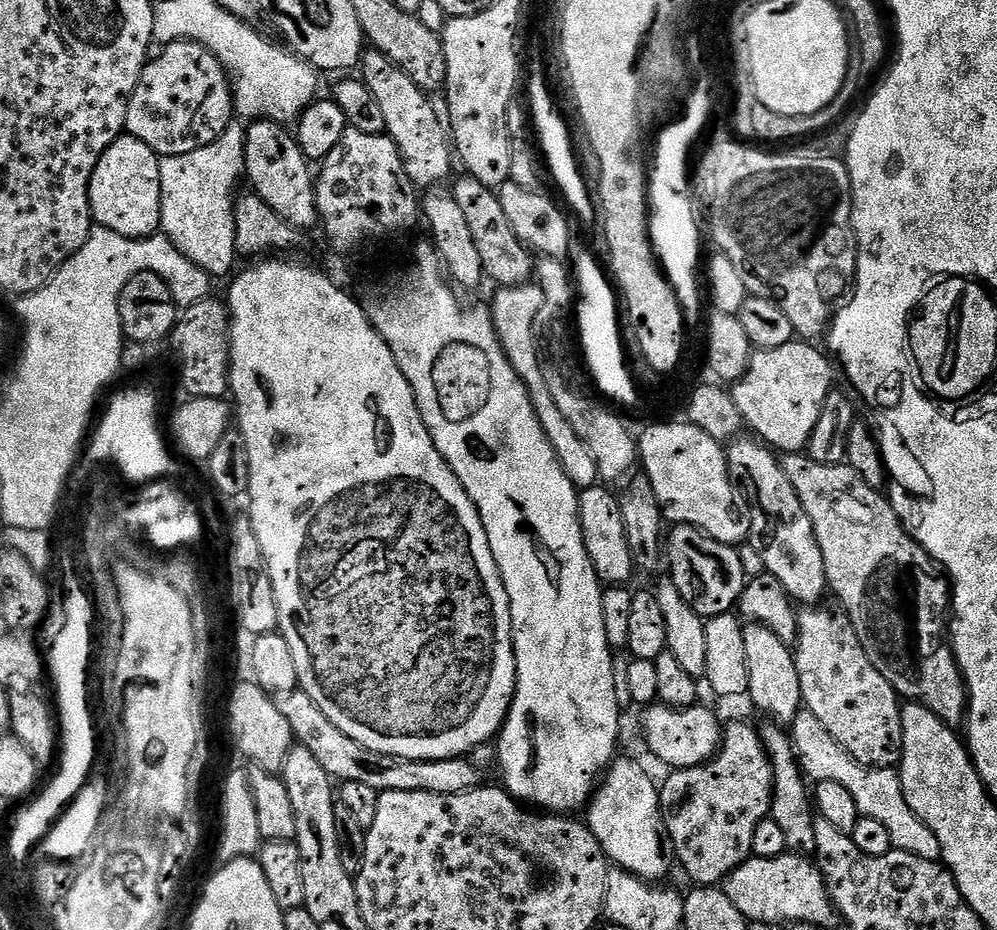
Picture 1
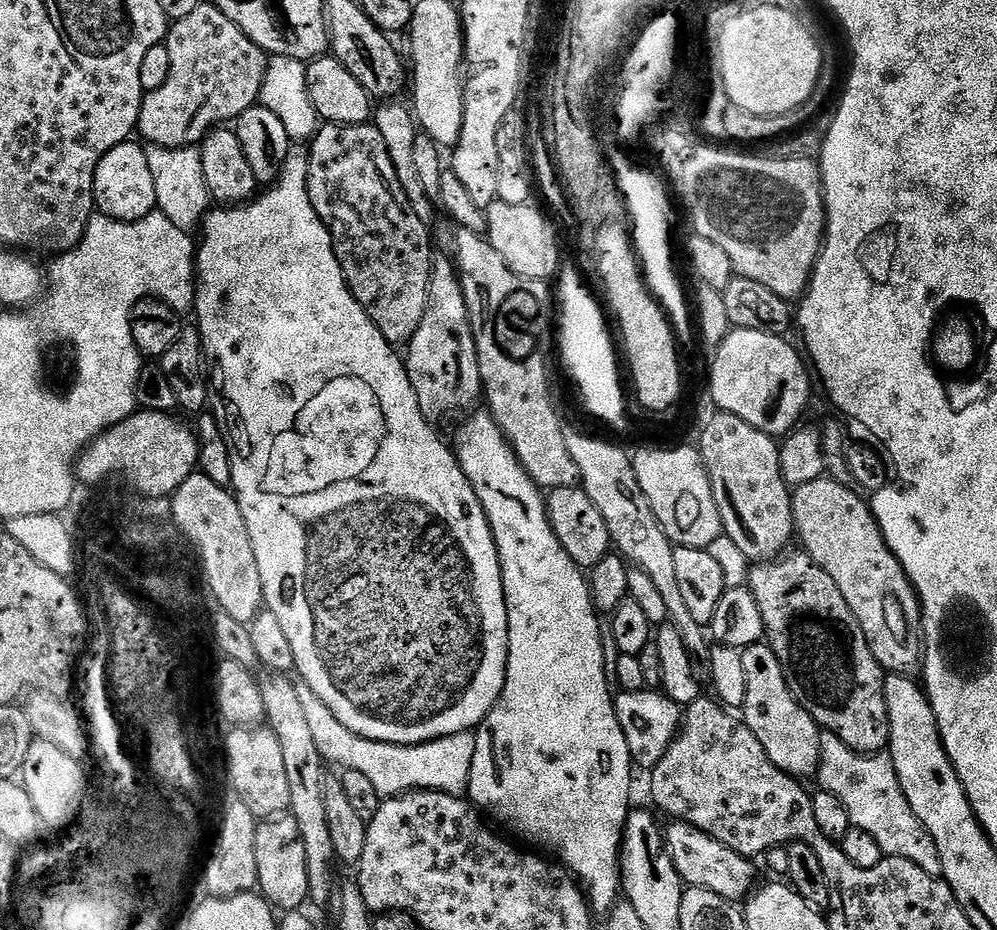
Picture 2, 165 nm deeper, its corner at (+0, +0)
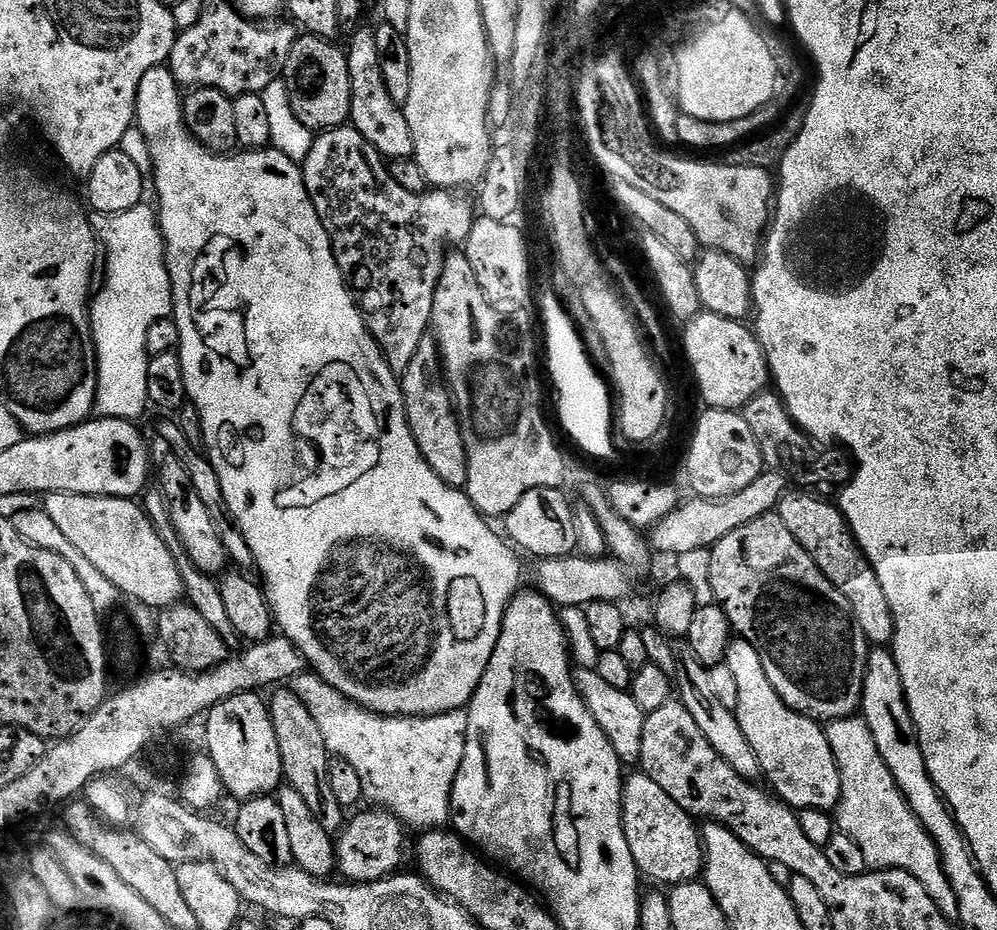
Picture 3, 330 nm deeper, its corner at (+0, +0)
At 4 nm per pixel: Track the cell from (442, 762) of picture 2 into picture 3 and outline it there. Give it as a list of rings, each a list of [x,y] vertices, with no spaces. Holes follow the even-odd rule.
[[[308,670],[291,680],[290,690],[302,698],[302,702],[306,702],[306,710],[310,710],[318,730],[322,730],[322,738],[326,741],[329,753],[335,759],[345,760],[354,766],[358,778],[362,778],[364,800],[372,803],[369,805],[391,812],[409,829],[440,830],[449,823],[454,778],[458,778],[462,754],[466,754],[467,711],[447,712],[441,716],[379,716],[346,698],[346,694],[338,694],[334,686]]]

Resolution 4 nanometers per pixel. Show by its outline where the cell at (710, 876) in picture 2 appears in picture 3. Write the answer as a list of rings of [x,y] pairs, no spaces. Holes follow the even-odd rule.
[[[636,770],[624,782],[624,793],[622,794],[622,826],[626,834],[626,843],[630,846],[630,854],[634,856],[636,868],[645,881],[653,880],[656,884],[687,884],[695,881],[701,875],[704,866],[704,846],[701,833],[698,831],[697,821],[654,778],[650,778],[643,770]]]

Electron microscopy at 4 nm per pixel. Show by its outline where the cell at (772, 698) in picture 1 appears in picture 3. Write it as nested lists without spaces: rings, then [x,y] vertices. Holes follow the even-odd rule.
[[[739,638],[732,639],[728,643],[723,664],[734,676],[734,686],[738,690],[738,706],[734,709],[738,726],[742,726],[746,742],[750,742],[754,754],[758,754],[763,779],[765,781],[768,779],[772,783],[771,791],[794,809],[809,808],[831,813],[840,801],[840,775],[824,728],[810,717],[790,710],[790,706],[786,706],[782,698],[778,698],[778,690],[770,686],[770,678],[766,678],[766,670],[762,670],[762,658],[750,642]]]

